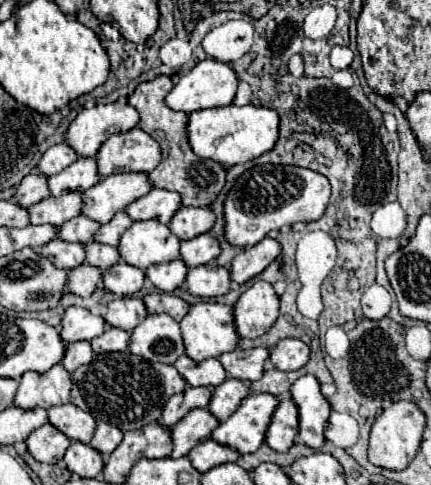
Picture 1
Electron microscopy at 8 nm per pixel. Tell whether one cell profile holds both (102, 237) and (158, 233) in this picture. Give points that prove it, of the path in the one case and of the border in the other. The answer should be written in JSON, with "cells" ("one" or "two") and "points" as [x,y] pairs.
{"cells":"two","points":[[118,246],[121,237],[125,234],[125,231],[129,230],[129,227],[131,227],[131,225],[134,222]]}

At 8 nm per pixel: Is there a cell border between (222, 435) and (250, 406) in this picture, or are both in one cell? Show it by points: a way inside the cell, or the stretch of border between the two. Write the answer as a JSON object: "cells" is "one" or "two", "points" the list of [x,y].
{"cells":"one","points":[[222,434]]}

